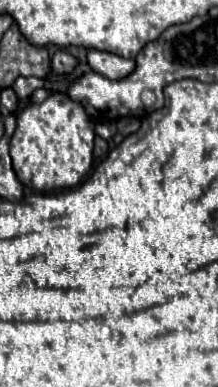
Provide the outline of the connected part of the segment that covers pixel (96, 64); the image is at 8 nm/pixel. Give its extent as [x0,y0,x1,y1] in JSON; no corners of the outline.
[88,49,136,81]

